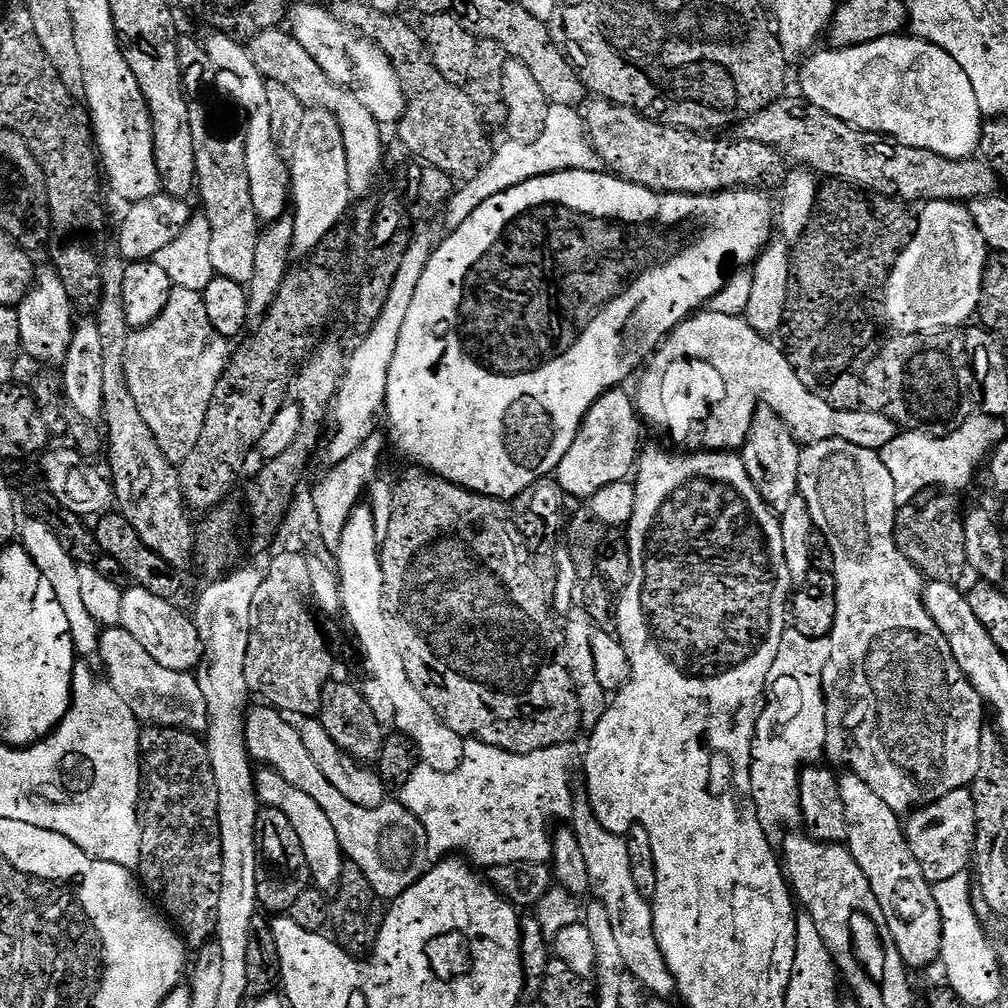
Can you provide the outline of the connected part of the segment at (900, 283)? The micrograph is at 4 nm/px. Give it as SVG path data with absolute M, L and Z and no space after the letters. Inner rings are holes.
M929 200L924 205L927 212L924 213L919 239L916 239L916 243L912 244L906 254L898 258L898 267L892 271L888 279L891 283L888 293L889 312L891 312L889 322L922 334L960 330L969 323L967 320L971 316L973 319L977 315L976 307L982 294L982 274L986 270L990 249L986 238L982 238L982 230L978 230L974 218L963 203L955 200Z

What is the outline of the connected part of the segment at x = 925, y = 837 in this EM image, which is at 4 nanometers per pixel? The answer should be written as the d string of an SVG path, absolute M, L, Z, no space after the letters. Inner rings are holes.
M959 788L913 811L906 820L906 835L910 850L914 858L918 858L918 866L922 866L922 874L929 884L965 875L976 850L976 803L971 791Z

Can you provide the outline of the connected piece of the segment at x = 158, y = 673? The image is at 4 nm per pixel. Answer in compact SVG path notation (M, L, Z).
M121 626L101 631L98 660L104 663L103 675L122 702L144 726L161 730L179 730L184 734L200 734L208 726L208 703L202 698L202 686L198 686L192 672L166 670L158 666L145 648L130 632Z

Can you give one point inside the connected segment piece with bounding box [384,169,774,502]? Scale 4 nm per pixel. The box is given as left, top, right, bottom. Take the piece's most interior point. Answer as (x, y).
(552, 293)

